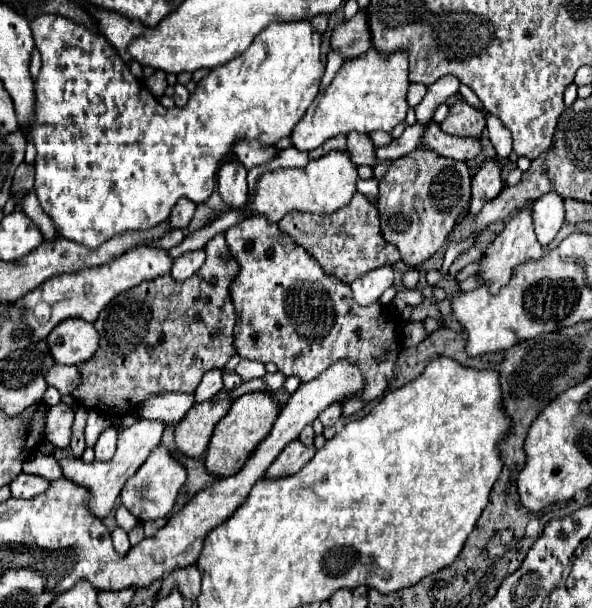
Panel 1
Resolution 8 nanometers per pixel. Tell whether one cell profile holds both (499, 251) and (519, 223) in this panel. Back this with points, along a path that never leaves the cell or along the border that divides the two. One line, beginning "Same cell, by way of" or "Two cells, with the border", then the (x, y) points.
Same cell, by way of (502, 253), (514, 225)

